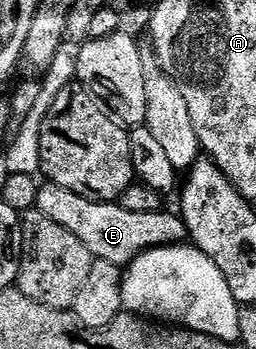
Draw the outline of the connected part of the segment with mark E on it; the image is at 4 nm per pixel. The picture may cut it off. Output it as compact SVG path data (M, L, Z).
M54 183L39 185L38 209L53 223L61 223L65 231L73 231L85 247L89 247L92 258L108 261L120 267L126 267L146 249L159 249L163 245L177 245L188 240L187 225L178 212L141 213L125 211L125 207L109 201L94 201L92 197L82 197L69 187Z

